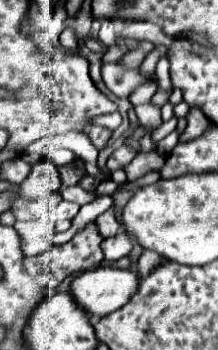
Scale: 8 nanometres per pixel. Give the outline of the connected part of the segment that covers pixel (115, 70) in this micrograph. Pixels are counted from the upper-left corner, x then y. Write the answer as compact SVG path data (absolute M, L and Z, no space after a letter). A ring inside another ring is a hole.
M117 62L105 64L101 68L101 78L103 78L105 86L119 98L129 98L129 94L135 90L135 86L139 86L143 82L143 76L139 74L139 70L127 70L127 68L119 66Z

